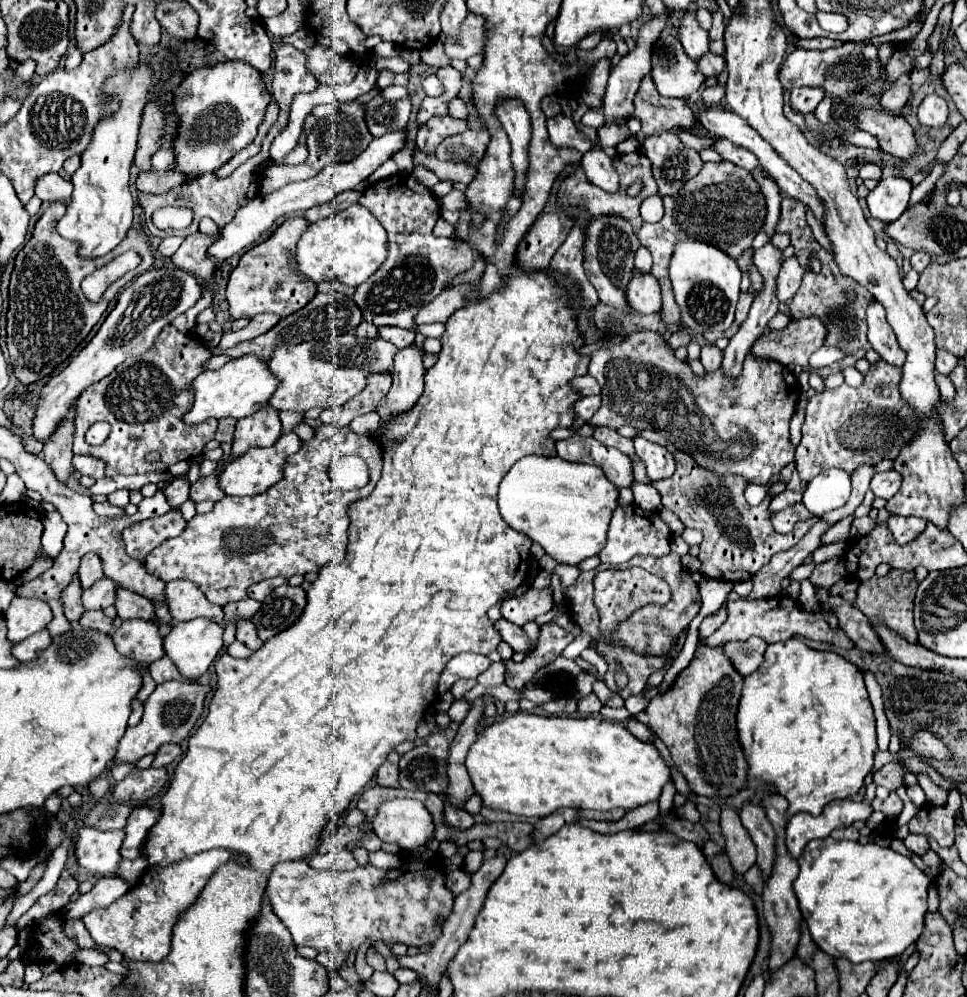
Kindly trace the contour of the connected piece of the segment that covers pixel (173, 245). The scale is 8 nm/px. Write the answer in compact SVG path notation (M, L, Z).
M169 236L169 238L165 238L161 244L159 244L159 256L171 256L177 248L179 248L179 244L181 244L181 238L177 238L177 236Z

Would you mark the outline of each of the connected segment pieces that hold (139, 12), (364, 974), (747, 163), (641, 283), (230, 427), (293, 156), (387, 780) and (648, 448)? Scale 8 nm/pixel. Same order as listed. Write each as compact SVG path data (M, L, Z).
M139 2L135 6L129 32L137 44L155 46L161 38L161 26L153 16L153 8L155 8L155 2Z
M367 940L360 946L356 954L356 960L354 964L356 972L359 973L361 981L368 980L374 972L373 968L369 966L365 960L366 953L370 946L371 946L370 941Z
M725 138L715 140L715 142L711 144L711 148L713 148L715 152L719 152L723 160L729 160L729 162L733 162L733 164L737 164L737 166L741 166L741 168L745 168L745 170L761 168L761 166L759 166L759 162L755 160L755 154L747 152L745 148L739 148L739 146L731 144L731 142L729 142L729 140L725 140Z
M633 268L625 296L629 306L641 314L653 314L661 308L661 292L655 276L649 272L639 272L637 268Z
M228 417L220 419L215 440L217 440L217 442L231 442L231 440L233 440L235 424L237 424L235 418Z
M297 144L295 150L283 160L285 164L303 164L307 160L307 148L304 144Z
M383 762L381 768L377 770L377 784L387 788L399 788L399 768L391 762Z
M639 434L633 438L633 442L635 442L635 452L643 460L645 468L647 468L647 476L649 476L651 482L665 480L665 478L673 476L675 460L667 452L667 448L653 444L653 442L647 442Z

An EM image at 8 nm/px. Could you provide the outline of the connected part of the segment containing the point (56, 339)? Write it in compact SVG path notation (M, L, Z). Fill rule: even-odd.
M55 202L45 208L45 212L35 224L33 238L17 254L15 268L11 274L7 312L7 350L13 374L23 384L31 384L41 380L43 376L49 376L61 362L65 362L73 354L73 350L87 338L91 328L101 320L109 302L121 292L121 288L133 282L141 272L145 272L153 264L153 248L143 236L135 234L133 230L127 234L127 240L123 240L123 244L119 244L119 248L111 250L107 256L89 262L79 260L77 244L63 240L55 230L57 220L63 214L65 214L63 202ZM133 248L141 256L141 264L133 272L127 272L123 278L119 278L117 284L111 284L99 304L91 304L79 288L81 280L95 272L97 268L111 262L115 256Z

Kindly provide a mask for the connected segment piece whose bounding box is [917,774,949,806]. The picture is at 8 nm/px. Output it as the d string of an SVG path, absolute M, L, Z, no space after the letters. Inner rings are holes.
M917 774L917 780L919 780L919 784L923 786L923 790L925 790L925 794L927 794L927 802L931 804L931 806L943 806L945 802L947 802L947 790L945 788L941 788L941 786L937 786L927 774Z

